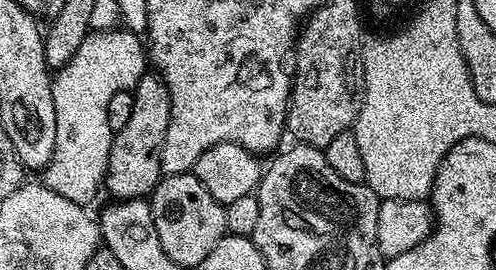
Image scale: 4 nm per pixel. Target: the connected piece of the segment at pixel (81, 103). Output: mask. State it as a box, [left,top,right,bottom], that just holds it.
[42,28,146,207]

